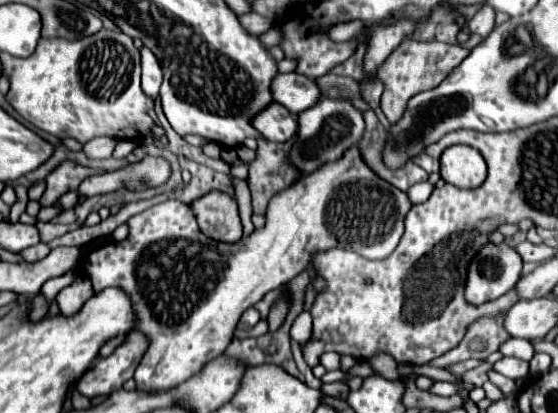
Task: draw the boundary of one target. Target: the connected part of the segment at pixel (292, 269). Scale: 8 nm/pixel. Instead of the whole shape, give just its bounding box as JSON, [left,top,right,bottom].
[83,143,411,393]

